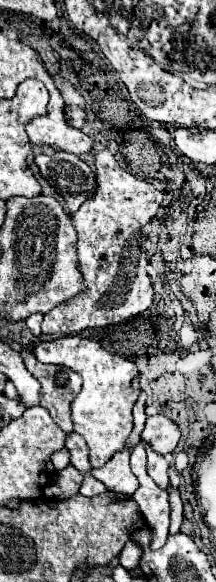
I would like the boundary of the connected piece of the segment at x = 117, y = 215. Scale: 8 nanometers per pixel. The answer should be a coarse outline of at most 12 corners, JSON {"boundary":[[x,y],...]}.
{"boundary":[[93,157],[99,187],[71,215],[87,289],[47,335],[117,325],[153,303],[143,227],[163,195]]}

